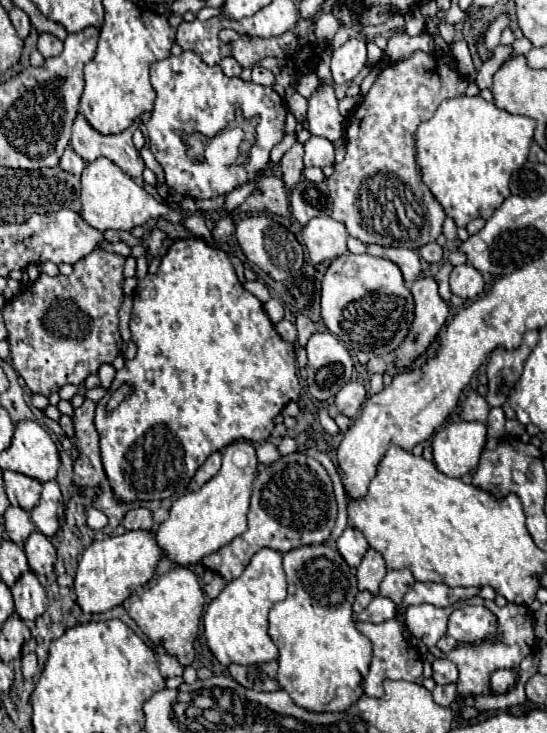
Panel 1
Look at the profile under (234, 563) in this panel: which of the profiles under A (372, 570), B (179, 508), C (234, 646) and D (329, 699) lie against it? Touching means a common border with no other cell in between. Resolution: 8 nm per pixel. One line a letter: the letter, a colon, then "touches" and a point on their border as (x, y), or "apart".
A: apart
B: touches (246, 518)
C: touches (250, 559)
D: touches (303, 544)

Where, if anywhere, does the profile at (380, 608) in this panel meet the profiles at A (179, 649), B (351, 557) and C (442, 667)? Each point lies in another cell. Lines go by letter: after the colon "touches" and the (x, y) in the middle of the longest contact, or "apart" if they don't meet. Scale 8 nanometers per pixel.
A: apart
B: apart
C: apart

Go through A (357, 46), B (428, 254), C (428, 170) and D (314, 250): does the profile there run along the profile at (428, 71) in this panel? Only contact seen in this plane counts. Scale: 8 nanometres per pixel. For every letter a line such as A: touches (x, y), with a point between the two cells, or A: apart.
A: apart
B: touches (425, 244)
C: touches (414, 154)
D: touches (342, 224)

